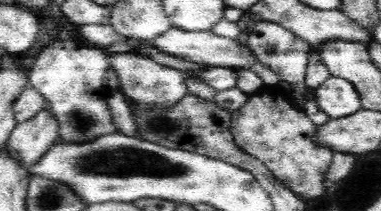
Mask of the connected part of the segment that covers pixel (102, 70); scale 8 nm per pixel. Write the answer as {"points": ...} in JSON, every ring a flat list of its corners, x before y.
{"points":[[124,37,121,41,113,43,113,45,103,47,103,50,99,46,98,49,89,49,89,47,79,47,79,45,71,43,71,41,55,41,47,49,43,49,43,51,38,53,31,68,31,87,39,91,48,101,49,110,58,120,61,142,95,142,95,138,118,133,115,122,111,121,111,110,109,110,107,105,109,93,106,91,105,85,103,85,105,73,107,73,107,69,111,66,111,55,117,50,130,50,134,48,134,51,137,51,139,47,148,47,150,41,151,39,131,39,130,37]]}

